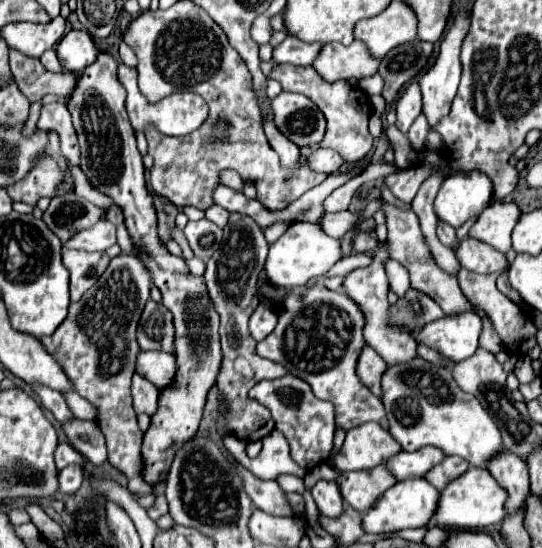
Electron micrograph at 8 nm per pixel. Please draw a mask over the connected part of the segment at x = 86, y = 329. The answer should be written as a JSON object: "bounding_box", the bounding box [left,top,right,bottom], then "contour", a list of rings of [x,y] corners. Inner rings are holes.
{"bounding_box":[41,255,153,493],"contour":[[[117,255],[111,259],[99,283],[93,285],[77,303],[69,305],[69,315],[61,323],[61,329],[51,337],[41,337],[47,353],[63,367],[65,375],[73,383],[73,389],[97,407],[97,423],[105,435],[109,461],[117,463],[129,479],[129,489],[135,493],[149,493],[153,487],[141,481],[141,441],[143,433],[137,425],[137,415],[131,407],[131,377],[135,373],[135,357],[139,345],[135,329],[141,311],[149,299],[151,277],[143,261],[137,255]]]}

